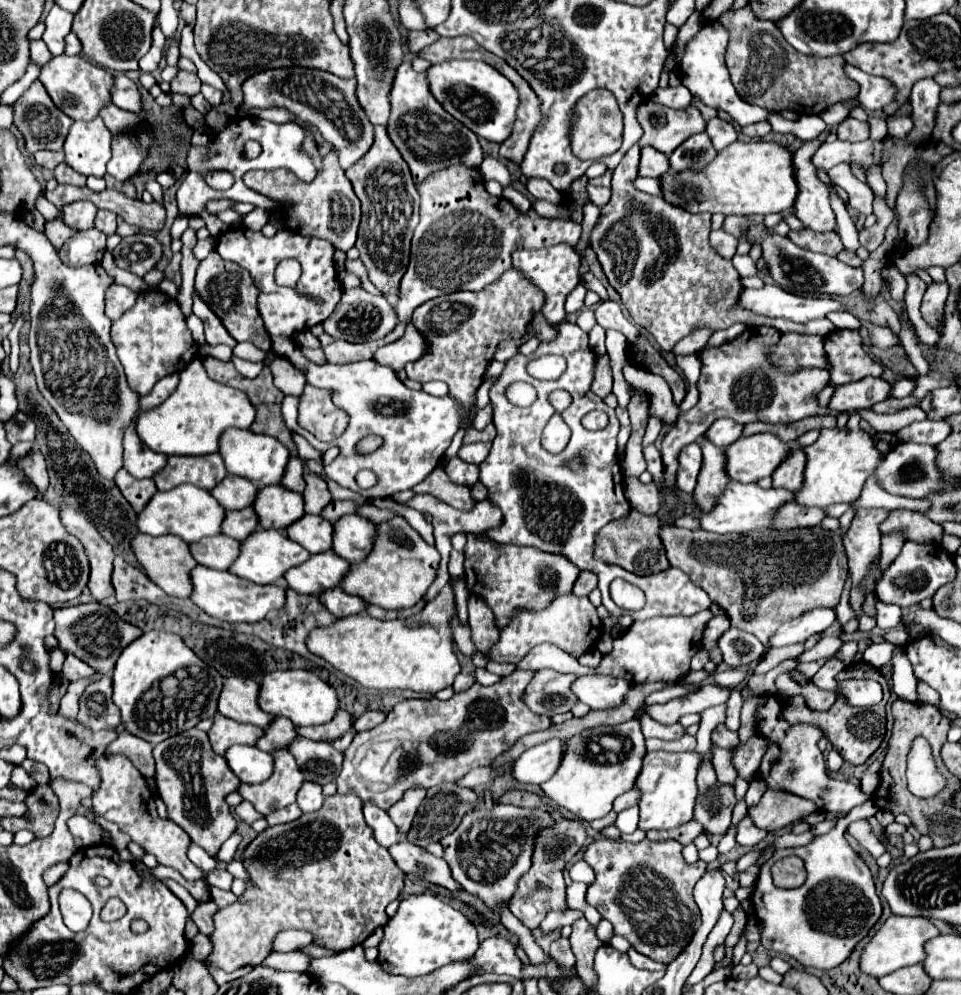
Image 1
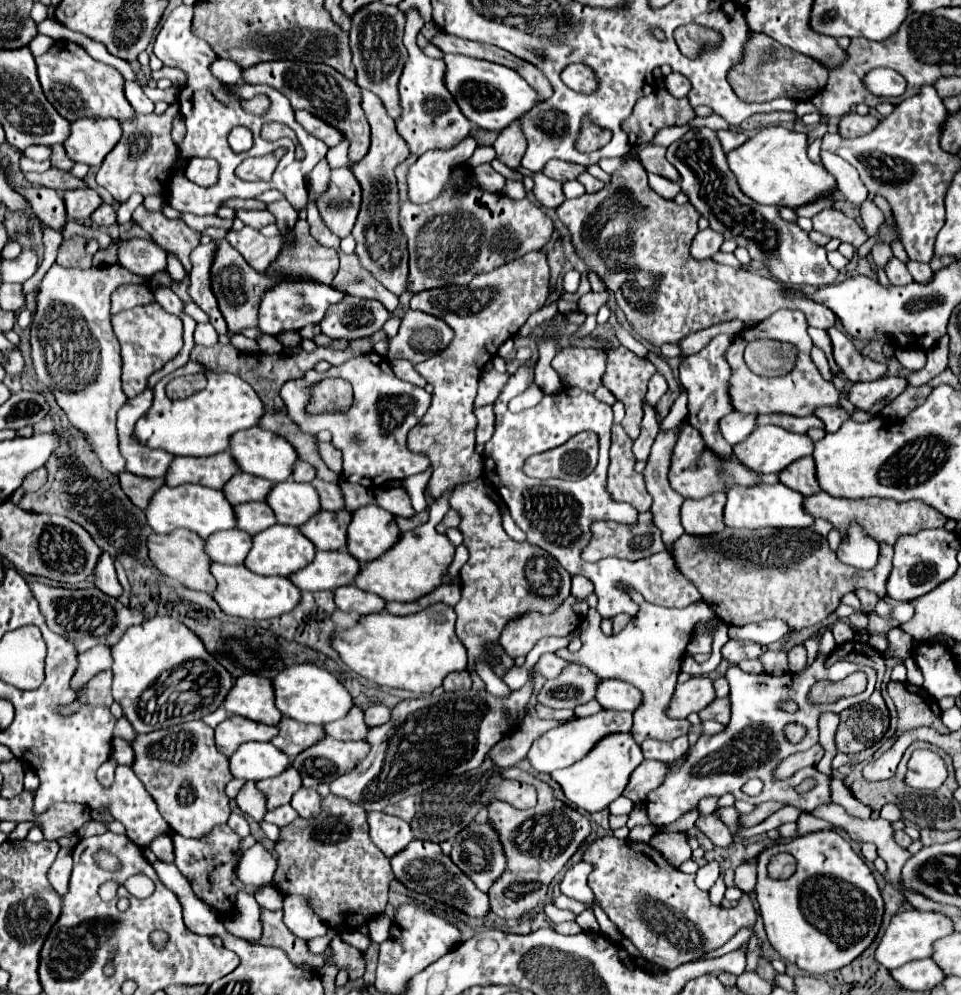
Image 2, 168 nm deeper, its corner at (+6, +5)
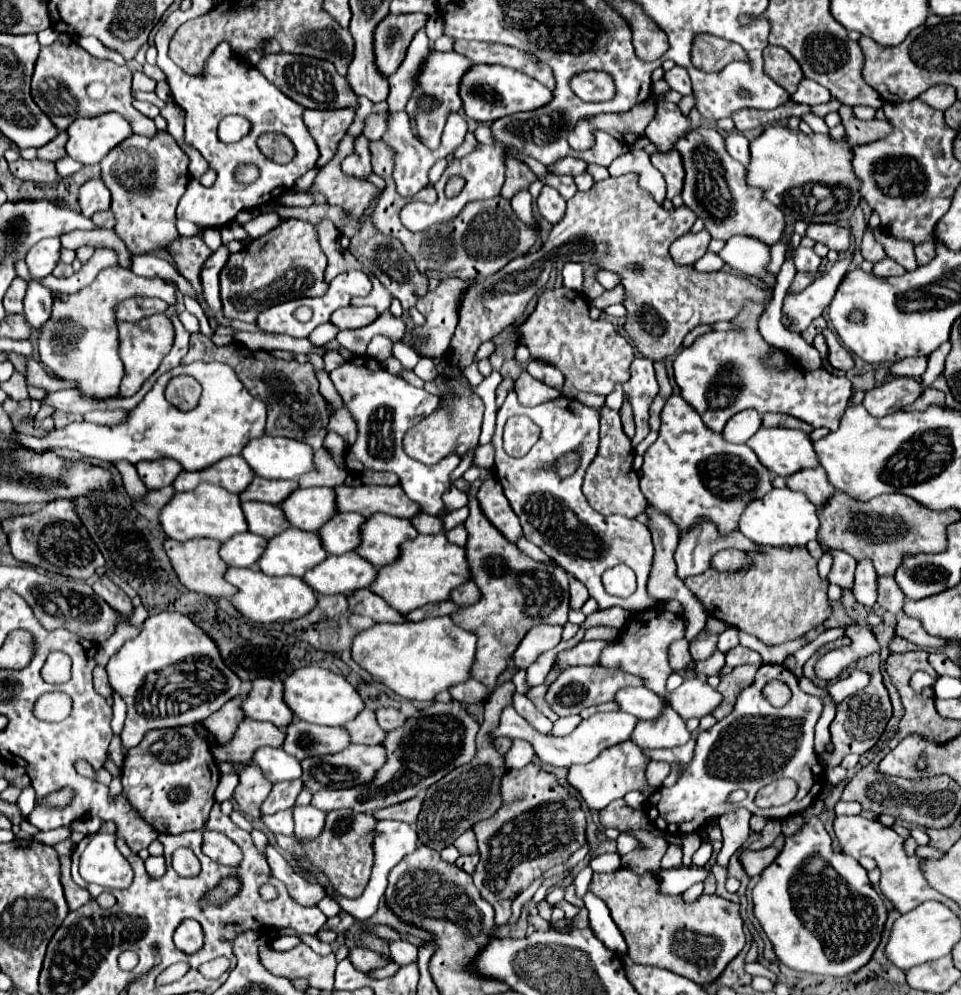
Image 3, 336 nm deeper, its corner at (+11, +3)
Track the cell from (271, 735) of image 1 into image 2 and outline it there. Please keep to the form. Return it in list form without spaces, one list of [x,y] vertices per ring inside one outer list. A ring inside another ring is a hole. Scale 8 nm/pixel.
[[[284,716],[278,722],[278,736],[272,740],[272,744],[278,750],[282,750],[284,754],[288,754],[290,758],[294,758],[324,736],[326,734],[324,734],[322,726],[302,724],[302,722],[296,722],[296,720],[290,720]]]

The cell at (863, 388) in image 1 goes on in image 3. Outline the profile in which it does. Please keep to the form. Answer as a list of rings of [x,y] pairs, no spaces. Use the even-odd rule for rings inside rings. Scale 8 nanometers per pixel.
[[[893,378],[891,382],[885,382],[881,388],[873,388],[865,394],[863,406],[871,416],[889,416],[903,406],[913,404],[923,392],[921,382],[915,378]]]

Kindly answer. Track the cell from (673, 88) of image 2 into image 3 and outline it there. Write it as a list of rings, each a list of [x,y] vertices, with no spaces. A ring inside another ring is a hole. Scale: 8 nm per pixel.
[[[673,66],[669,72],[665,72],[665,80],[671,86],[671,90],[675,90],[675,92],[679,92],[683,96],[687,96],[687,94],[693,92],[691,90],[689,74],[687,74],[687,70],[683,66]]]

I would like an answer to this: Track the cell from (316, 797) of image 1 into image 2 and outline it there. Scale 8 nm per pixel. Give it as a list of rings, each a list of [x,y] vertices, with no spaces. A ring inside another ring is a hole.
[[[300,788],[294,796],[292,796],[292,808],[304,816],[304,818],[310,818],[310,816],[316,816],[320,812],[320,794],[312,788]]]

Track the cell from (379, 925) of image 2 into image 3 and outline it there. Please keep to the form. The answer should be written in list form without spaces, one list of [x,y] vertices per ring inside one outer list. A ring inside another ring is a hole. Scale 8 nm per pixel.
[[[391,942],[389,944],[391,948],[391,958],[399,964],[399,966],[405,966],[407,962],[417,962],[417,946],[413,946],[411,942]]]

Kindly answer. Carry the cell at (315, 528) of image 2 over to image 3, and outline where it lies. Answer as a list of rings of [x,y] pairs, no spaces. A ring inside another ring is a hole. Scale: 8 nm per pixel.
[[[353,512],[335,514],[321,530],[319,536],[329,554],[345,554],[355,550],[361,544],[361,524],[365,518]]]

